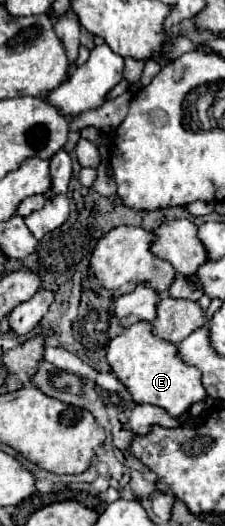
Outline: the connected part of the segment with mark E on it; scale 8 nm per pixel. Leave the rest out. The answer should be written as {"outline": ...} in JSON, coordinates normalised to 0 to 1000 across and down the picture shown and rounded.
{"outline":[[[609,612],[511,639],[476,658],[476,688],[511,715],[564,734],[600,764],[653,764],[742,779],[760,791],[804,791],[858,768],[920,760],[920,741],[893,722],[893,703],[822,692],[796,662],[680,635],[671,612]]]}

